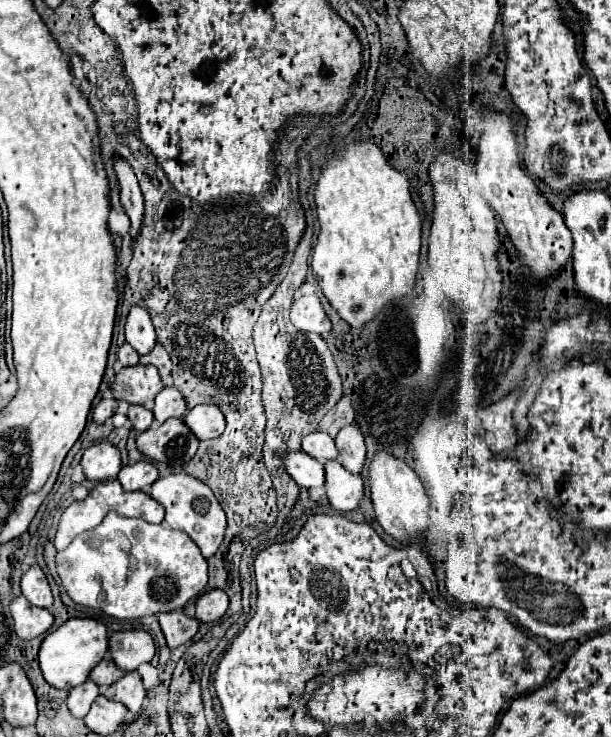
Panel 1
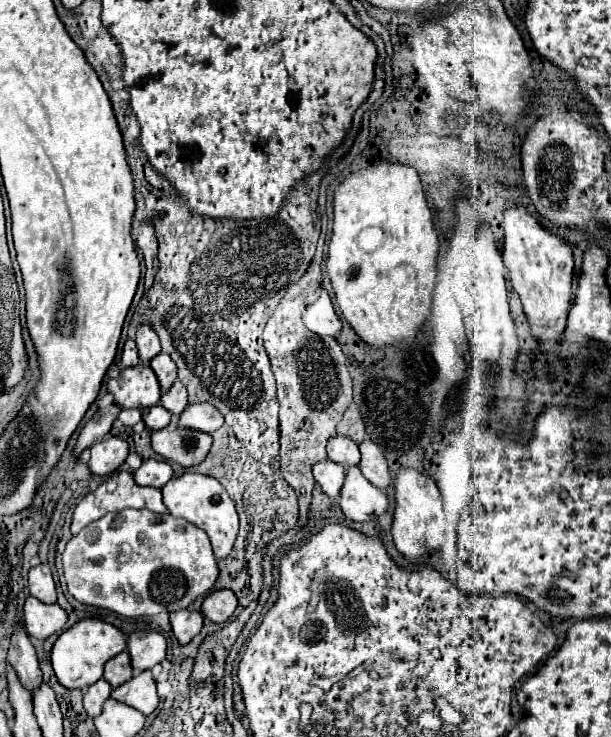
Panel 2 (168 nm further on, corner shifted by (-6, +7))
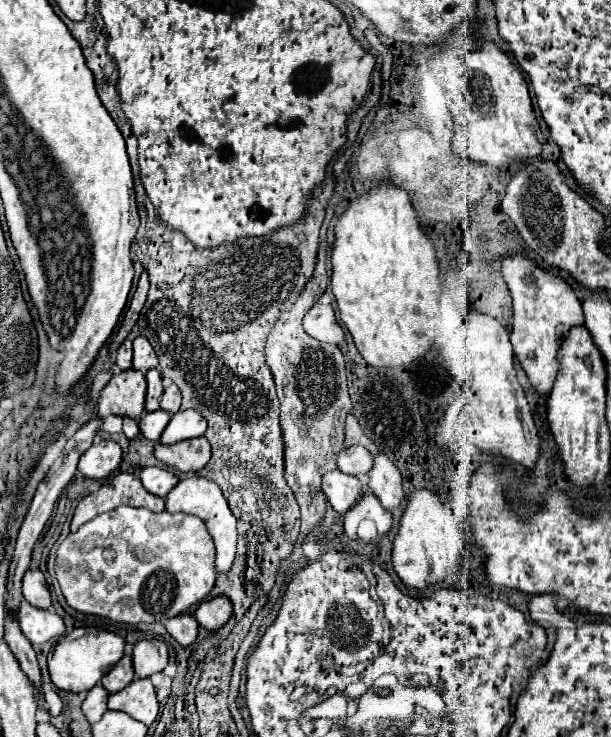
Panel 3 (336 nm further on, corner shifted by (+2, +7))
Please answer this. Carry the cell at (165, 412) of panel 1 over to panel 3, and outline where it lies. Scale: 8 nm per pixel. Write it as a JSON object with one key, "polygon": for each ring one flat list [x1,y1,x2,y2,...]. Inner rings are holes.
{"polygon":[[170,384,164,394,162,394,162,400,160,400,160,408,170,412,170,414,176,414,180,410,180,402,182,402,182,396,180,396,180,390,176,384]]}

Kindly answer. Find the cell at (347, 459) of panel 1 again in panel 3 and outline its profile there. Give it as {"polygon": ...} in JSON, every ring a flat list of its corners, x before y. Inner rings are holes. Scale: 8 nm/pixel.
{"polygon":[[386,454,374,456,374,468,368,472,368,488,386,510,396,510,404,500,402,474]]}

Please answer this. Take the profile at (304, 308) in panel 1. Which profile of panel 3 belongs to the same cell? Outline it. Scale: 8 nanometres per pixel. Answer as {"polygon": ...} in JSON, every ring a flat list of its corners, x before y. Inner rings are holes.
{"polygon":[[316,304,312,310,304,316,304,330,312,338,326,342,326,344,342,344,344,342,344,330,336,320,334,308,330,304]]}

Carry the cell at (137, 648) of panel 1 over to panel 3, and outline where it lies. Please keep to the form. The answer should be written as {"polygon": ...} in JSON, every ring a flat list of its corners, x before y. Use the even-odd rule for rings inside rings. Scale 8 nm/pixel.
{"polygon":[[140,640,134,646,134,672,136,678,150,678,156,672,162,672,168,664,168,646,162,640]]}

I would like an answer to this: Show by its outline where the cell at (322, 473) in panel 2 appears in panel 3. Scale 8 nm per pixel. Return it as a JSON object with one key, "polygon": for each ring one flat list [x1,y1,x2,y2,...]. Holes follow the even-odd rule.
{"polygon":[[332,470,324,476,322,490,338,514,346,514,364,494,368,494,368,486,364,482,340,470]]}

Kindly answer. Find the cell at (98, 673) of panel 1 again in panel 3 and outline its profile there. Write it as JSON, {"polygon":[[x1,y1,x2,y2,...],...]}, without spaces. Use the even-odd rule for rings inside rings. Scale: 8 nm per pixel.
{"polygon":[[128,650,124,654,124,658,102,678,102,686,110,694,116,694,116,692,124,690,124,686,128,686,132,680,134,680,134,670,132,670,132,656]]}

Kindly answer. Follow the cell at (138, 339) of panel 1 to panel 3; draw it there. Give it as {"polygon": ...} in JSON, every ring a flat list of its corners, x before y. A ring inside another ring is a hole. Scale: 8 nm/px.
{"polygon":[[138,336,134,340,134,370,148,372,152,368,158,368,158,358,154,354,154,348,144,336]]}

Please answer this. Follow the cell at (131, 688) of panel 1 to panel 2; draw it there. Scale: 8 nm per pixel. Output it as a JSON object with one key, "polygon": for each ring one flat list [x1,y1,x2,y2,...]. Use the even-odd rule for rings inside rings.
{"polygon":[[150,670,140,672,132,676,128,682,124,682,122,686,114,688,112,698,128,706,134,706,144,716,152,714,154,708,158,706,158,694,156,694,156,684,154,684]]}

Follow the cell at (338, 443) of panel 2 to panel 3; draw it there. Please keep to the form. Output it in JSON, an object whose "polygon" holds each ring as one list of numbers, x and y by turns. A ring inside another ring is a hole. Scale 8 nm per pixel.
{"polygon":[[352,446,338,454,338,468,350,476,364,476,372,468,372,454,364,446]]}

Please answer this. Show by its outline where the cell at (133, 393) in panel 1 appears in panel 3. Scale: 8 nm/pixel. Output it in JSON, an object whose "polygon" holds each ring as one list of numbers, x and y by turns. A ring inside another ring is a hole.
{"polygon":[[136,370,120,372,104,386,98,398,96,418,106,418,110,414,138,418,144,412,146,398,146,376]]}

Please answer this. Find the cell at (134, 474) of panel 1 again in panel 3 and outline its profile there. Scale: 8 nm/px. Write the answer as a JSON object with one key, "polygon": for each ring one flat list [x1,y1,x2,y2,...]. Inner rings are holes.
{"polygon":[[142,468,140,480,148,492,162,498,178,484,178,478,164,468]]}

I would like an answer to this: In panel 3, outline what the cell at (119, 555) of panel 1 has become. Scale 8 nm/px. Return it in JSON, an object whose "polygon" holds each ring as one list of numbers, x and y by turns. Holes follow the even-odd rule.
{"polygon":[[120,506,86,522,58,546,56,578,68,606,82,614,94,614,124,624,152,624,164,618,174,618,208,598,216,582,214,558,214,540,200,518,170,514,166,510,150,512,146,508]]}

